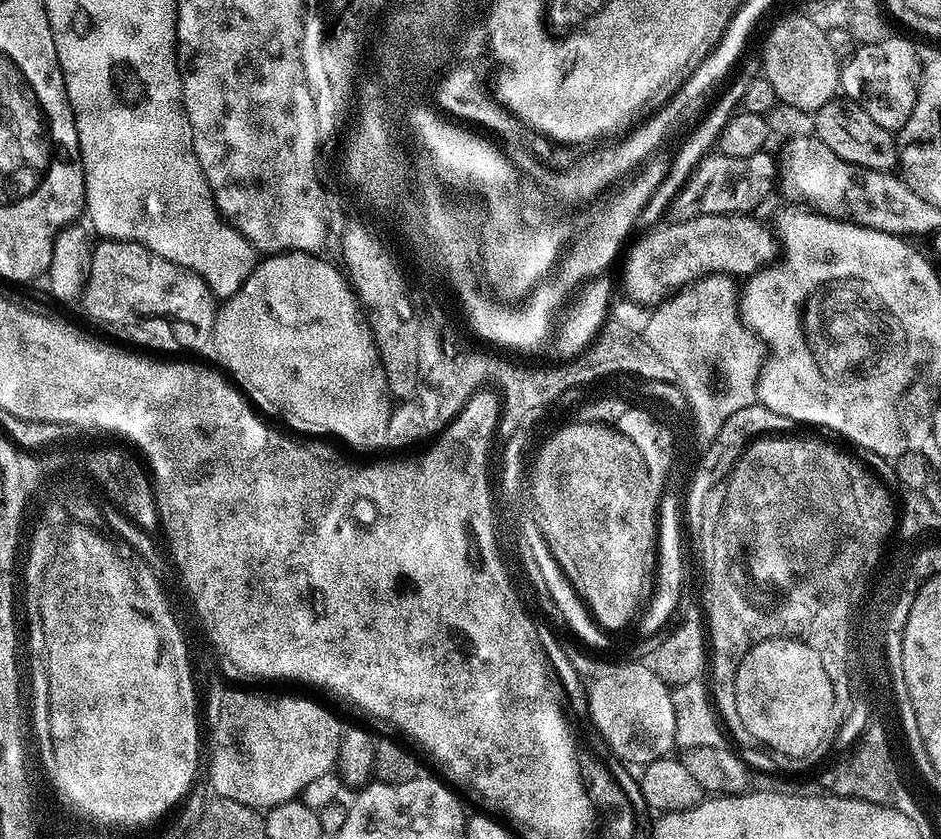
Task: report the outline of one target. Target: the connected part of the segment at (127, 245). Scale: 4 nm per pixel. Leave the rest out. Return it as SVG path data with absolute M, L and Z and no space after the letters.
M101 239L92 249L92 261L85 282L82 305L96 320L105 320L108 324L127 321L132 311L142 315L144 312L172 312L172 320L186 322L194 330L212 328L218 311L217 301L208 283L200 276L195 276L188 268L179 268L174 262L151 252L146 246L125 240Z

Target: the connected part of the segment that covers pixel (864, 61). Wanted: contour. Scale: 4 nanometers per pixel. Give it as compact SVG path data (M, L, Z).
M889 34L882 42L861 44L849 60L843 61L840 70L839 91L854 101L878 126L889 130L904 127L914 110L914 102L920 93L922 59L908 40Z

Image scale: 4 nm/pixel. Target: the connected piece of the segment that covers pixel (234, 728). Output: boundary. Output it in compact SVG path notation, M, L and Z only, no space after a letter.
M239 690L236 694L225 696L219 701L220 713L216 716L216 733L212 736L212 778L210 778L210 788L220 788L220 792L225 795L226 800L233 800L257 810L267 810L287 800L297 799L303 788L309 782L314 782L314 778L322 778L322 774L335 769L342 725L340 726L339 722L336 721L334 713L327 712L322 705L315 704L312 700L299 700L296 696L280 696L277 700L267 700L264 696L247 696L245 692Z

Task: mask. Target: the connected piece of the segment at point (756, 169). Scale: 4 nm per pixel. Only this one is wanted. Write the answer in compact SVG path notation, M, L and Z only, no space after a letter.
M771 151L750 154L750 158L730 158L708 154L685 179L683 188L673 197L670 216L673 221L690 220L695 216L730 216L752 214L756 207L774 192L778 166Z

